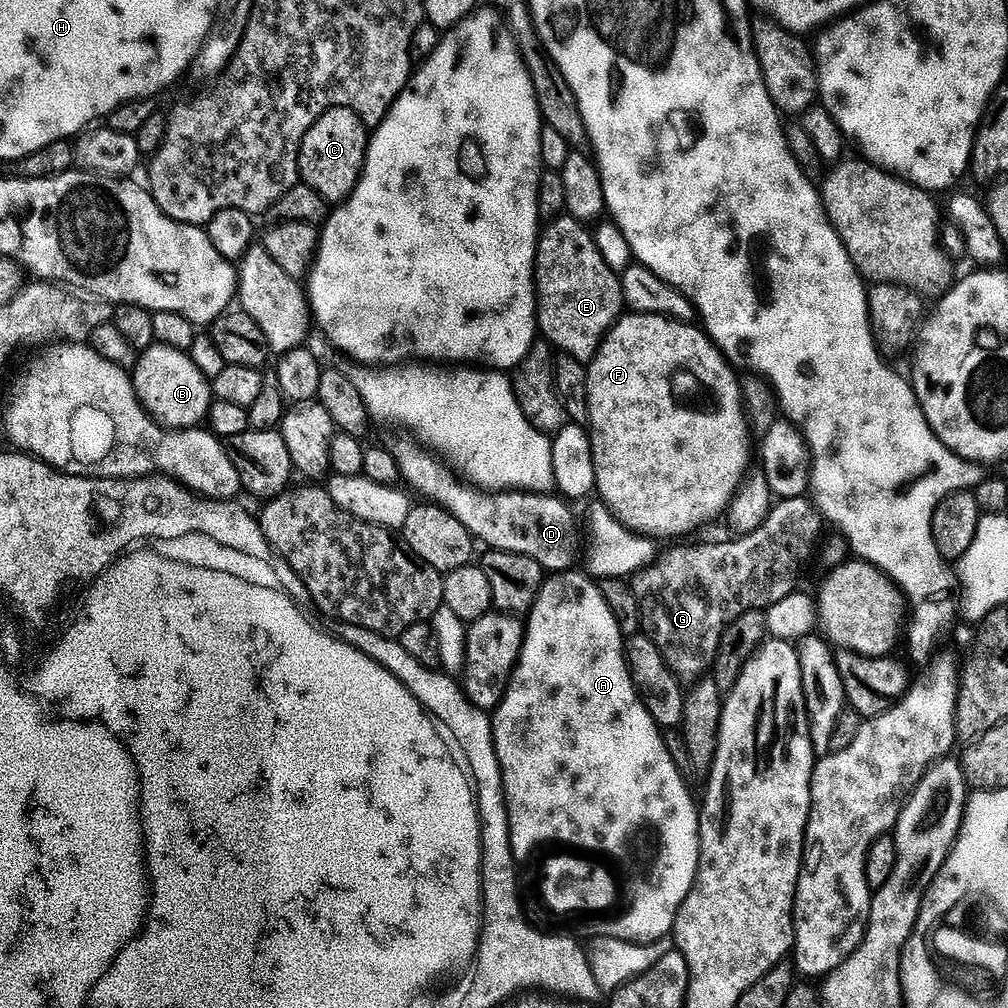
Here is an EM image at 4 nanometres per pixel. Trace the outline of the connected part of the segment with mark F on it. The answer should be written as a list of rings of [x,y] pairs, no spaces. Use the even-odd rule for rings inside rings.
[[[628,314],[616,321],[616,325],[605,336],[596,351],[596,357],[587,365],[587,369],[587,398],[591,414],[589,440],[592,444],[592,457],[595,460],[596,490],[598,494],[600,492],[601,501],[607,504],[616,518],[627,528],[641,532],[647,537],[676,536],[680,532],[696,528],[698,522],[692,516],[692,448],[736,448],[736,452],[728,452],[728,456],[740,456],[740,440],[746,436],[742,427],[746,413],[738,403],[738,376],[736,380],[735,374],[732,373],[733,365],[715,343],[708,339],[708,333],[695,323],[681,322],[666,316]],[[724,436],[732,436],[732,444],[728,444]]]

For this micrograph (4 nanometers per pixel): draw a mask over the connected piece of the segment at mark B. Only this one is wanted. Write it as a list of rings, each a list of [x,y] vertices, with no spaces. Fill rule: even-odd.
[[[155,343],[139,353],[135,368],[130,372],[132,385],[140,405],[157,424],[169,430],[183,430],[203,425],[214,399],[208,377],[194,366],[187,351]]]

